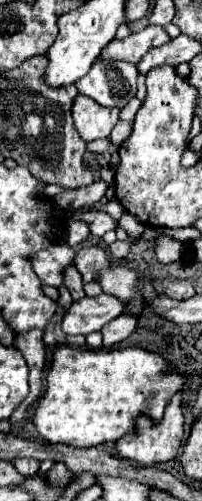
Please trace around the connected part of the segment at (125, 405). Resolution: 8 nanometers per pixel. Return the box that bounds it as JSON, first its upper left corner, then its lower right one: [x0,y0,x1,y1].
[34,346,185,448]

